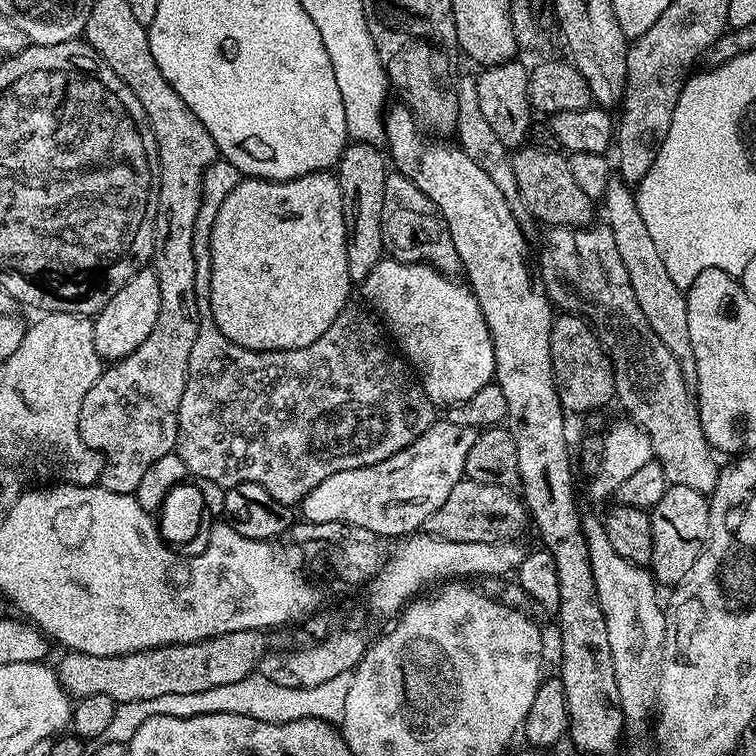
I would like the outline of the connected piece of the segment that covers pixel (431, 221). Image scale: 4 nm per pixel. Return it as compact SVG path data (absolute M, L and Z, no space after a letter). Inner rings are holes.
M390 174L386 178L386 198L382 202L382 238L384 239L385 253L391 259L401 260L407 264L429 264L445 276L455 277L461 271L458 250L454 250L454 238L450 238L450 230L434 202L414 186L408 176Z

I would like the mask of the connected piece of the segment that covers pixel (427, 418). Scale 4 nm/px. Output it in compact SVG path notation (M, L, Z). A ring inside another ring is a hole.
M217 158L208 167L202 178L202 202L198 210L198 218L194 222L194 294L198 302L200 325L198 326L198 338L194 338L194 350L190 350L190 366L182 402L178 410L180 429L176 435L174 451L177 456L182 458L188 476L192 478L196 476L197 481L209 480L226 490L238 486L242 482L254 482L258 486L270 490L270 494L274 494L274 498L278 498L278 502L296 506L306 494L310 494L310 490L314 490L314 486L318 486L318 482L322 482L322 478L330 478L330 474L338 474L338 470L354 470L355 468L374 466L378 462L398 454L398 450L410 446L414 442L414 438L418 438L428 427L436 423L438 408L437 405L430 402L428 395L414 379L409 365L390 347L389 341L382 335L381 329L375 323L373 323L374 325L367 324L360 316L341 314L332 323L330 330L326 330L326 334L322 334L322 338L318 338L310 346L282 350L281 352L246 350L242 346L230 342L230 338L226 338L226 334L222 334L222 330L218 330L210 310L210 230L214 226L214 218L218 218L218 210L221 209L222 202L229 196L230 190L234 190L234 186L238 186L241 178L240 171L230 161L223 158Z

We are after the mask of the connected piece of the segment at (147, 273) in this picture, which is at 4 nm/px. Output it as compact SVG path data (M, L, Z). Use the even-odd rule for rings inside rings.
M149 266L138 270L126 286L106 302L106 306L92 320L94 326L94 346L98 350L101 361L115 362L126 358L146 338L150 338L150 330L154 330L154 322L158 322L158 310L160 309L160 295L158 294L158 278L155 267Z

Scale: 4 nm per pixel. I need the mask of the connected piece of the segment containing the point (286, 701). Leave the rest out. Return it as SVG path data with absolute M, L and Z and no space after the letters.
M351 672L337 674L322 686L291 688L278 686L271 675L253 674L242 678L242 682L230 682L230 686L214 686L214 690L202 690L202 694L162 694L162 698L135 700L117 704L110 726L106 726L103 739L110 744L128 744L134 738L134 730L146 722L146 718L169 716L170 718L190 718L198 714L246 714L246 718L258 718L262 722L281 724L302 718L314 718L329 722L343 721L346 710L346 694L350 694Z

